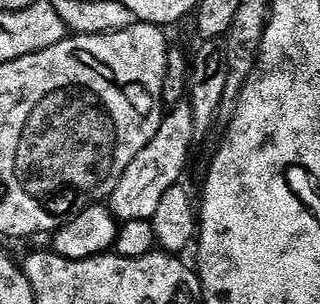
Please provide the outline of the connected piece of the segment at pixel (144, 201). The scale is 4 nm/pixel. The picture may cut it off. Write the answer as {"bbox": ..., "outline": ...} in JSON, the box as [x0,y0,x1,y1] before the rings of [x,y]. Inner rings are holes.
{"bbox":[108,119,195,221],"outline":[[[163,119],[156,136],[125,169],[120,184],[108,200],[111,210],[119,221],[151,221],[158,210],[158,204],[165,201],[167,192],[182,180],[181,176],[186,168],[190,146],[195,136],[191,125],[181,127],[176,120]]]}

